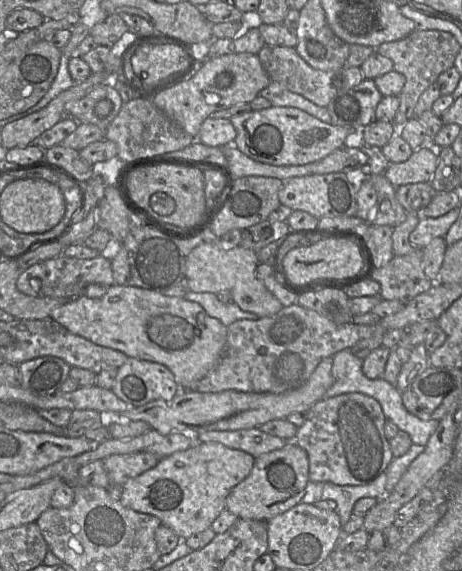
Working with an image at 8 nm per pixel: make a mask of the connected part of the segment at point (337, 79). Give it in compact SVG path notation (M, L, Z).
M265 45L257 54L271 81L299 94L320 107L327 107L338 94L357 86L364 79L359 67L318 70L311 67L294 47Z

